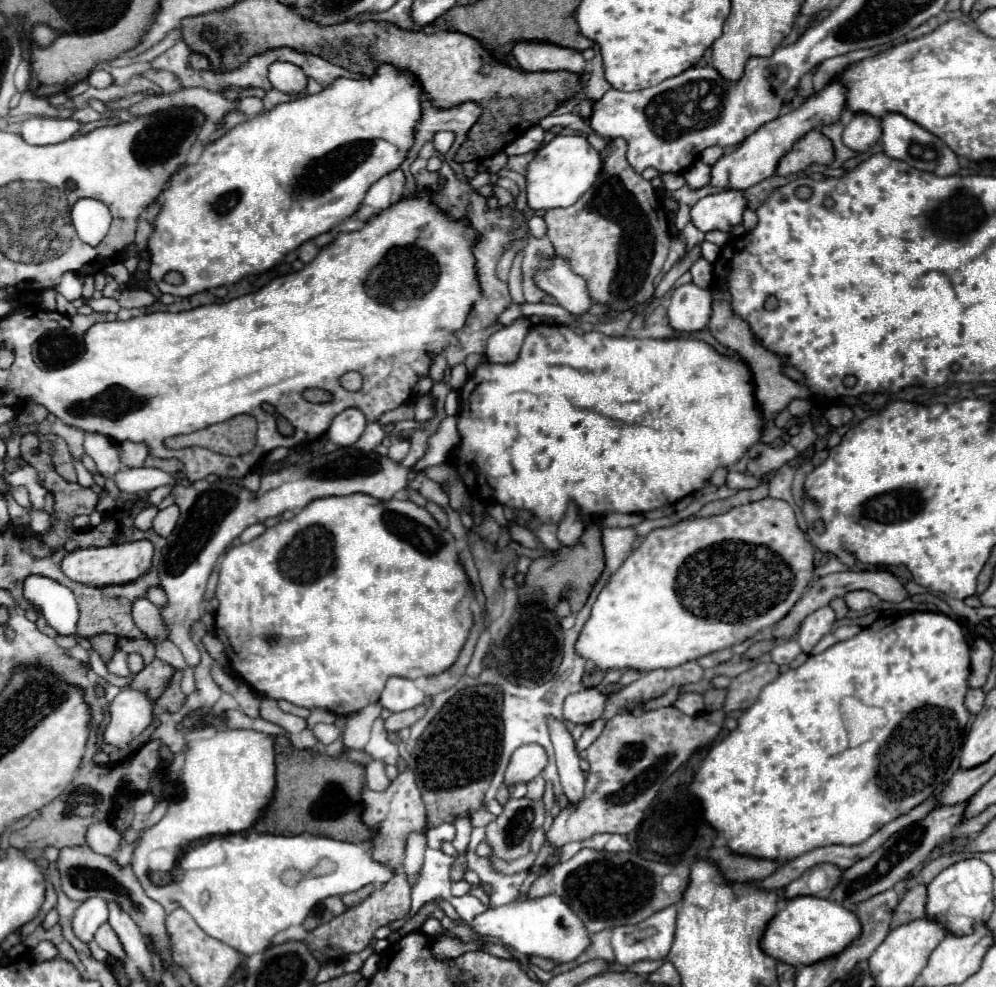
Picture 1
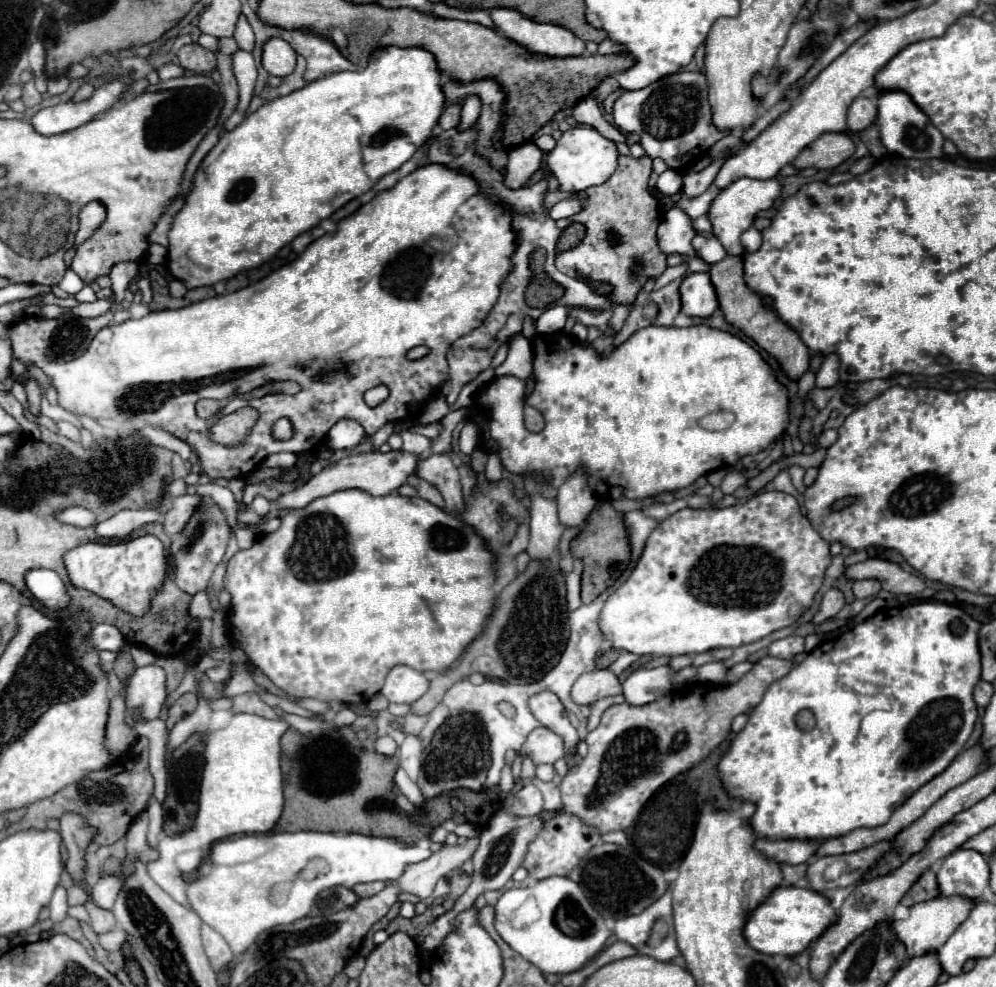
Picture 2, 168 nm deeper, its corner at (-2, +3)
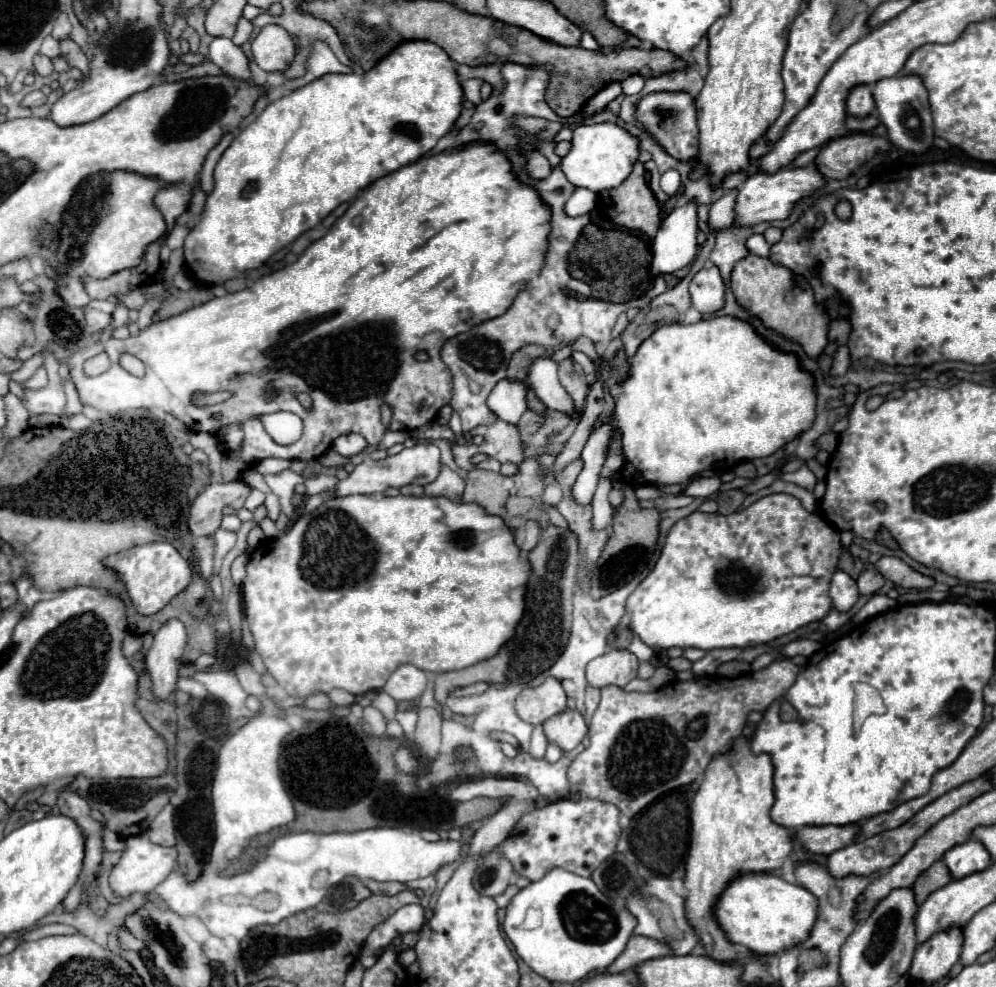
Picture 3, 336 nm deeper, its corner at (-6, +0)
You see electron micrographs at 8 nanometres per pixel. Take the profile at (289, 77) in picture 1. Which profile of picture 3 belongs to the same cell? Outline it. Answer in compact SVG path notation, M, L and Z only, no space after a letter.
M268 24L252 40L252 56L266 72L284 72L294 60L294 40L276 24Z

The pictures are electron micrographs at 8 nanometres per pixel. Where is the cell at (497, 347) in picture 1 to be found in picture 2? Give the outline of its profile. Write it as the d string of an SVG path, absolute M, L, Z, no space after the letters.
M516 333L508 339L508 357L502 365L496 367L496 375L514 375L528 383L528 391L532 389L532 343Z

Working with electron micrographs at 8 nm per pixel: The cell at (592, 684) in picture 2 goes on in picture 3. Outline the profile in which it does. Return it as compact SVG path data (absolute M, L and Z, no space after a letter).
M610 650L594 658L586 668L590 686L602 688L608 684L626 686L638 674L638 658L630 650Z

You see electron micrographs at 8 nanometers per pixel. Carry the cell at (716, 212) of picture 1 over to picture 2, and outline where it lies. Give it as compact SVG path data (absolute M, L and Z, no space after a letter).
M738 179L732 185L728 185L726 189L722 189L710 203L708 209L708 219L712 223L714 235L720 239L720 243L724 245L728 255L740 255L744 253L744 247L740 245L740 235L742 231L746 231L756 213L762 209L770 209L774 199L780 195L780 183L776 179L766 179L766 181L758 181L758 179Z

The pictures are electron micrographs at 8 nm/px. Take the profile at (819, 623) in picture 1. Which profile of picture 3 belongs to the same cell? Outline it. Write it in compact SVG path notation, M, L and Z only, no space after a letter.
M836 570L832 576L832 586L830 586L830 598L836 610L840 612L848 612L856 600L858 600L860 592L856 586L856 580L852 580L846 572Z

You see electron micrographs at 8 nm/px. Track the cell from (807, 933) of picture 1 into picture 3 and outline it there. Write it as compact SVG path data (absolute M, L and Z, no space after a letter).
M746 872L730 880L718 896L714 918L732 944L742 944L756 954L780 954L810 934L816 908L818 900L806 888L790 884L776 874Z

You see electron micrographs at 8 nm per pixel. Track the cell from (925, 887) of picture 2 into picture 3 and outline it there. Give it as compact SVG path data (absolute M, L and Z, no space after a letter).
M942 860L934 862L928 870L924 870L924 872L916 878L916 882L914 882L914 886L912 886L912 890L914 890L914 894L916 894L916 902L918 902L918 904L926 902L926 898L928 898L934 890L946 886L950 880L952 880L952 876L950 876L950 870L946 868L946 864L944 864Z

